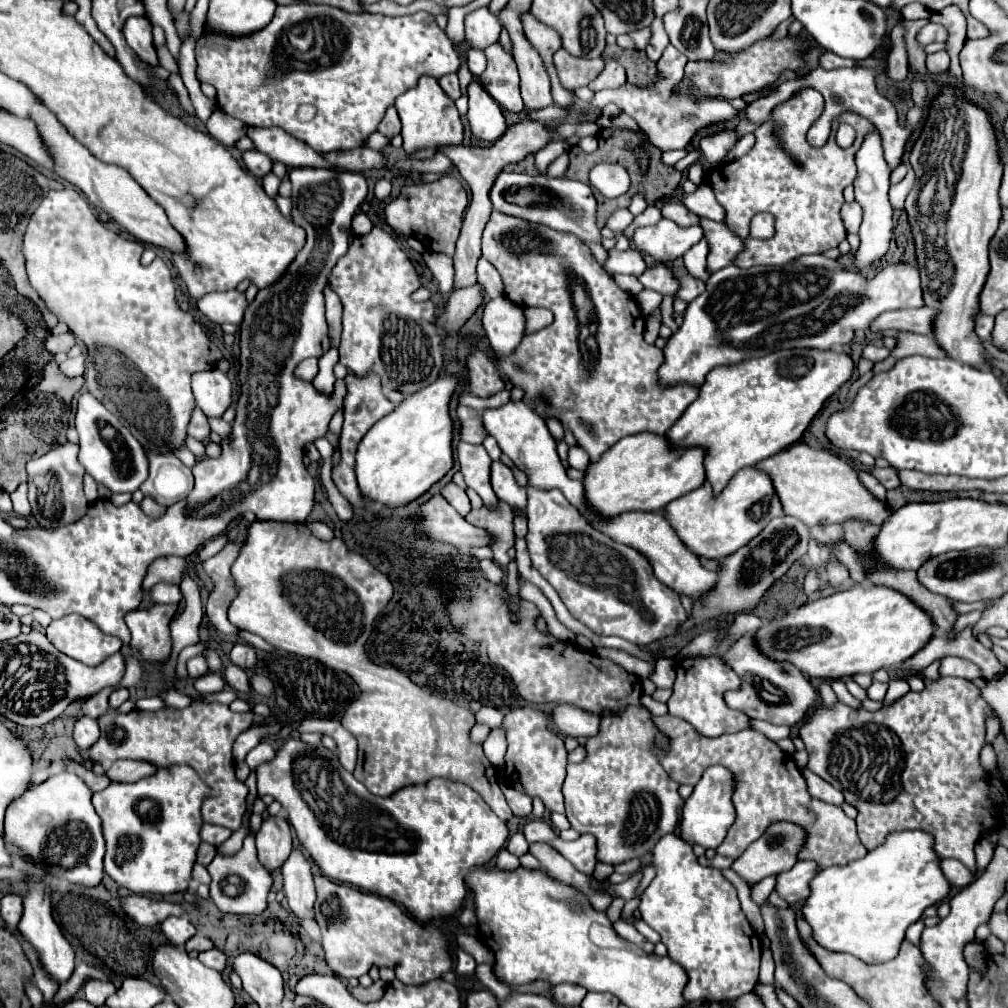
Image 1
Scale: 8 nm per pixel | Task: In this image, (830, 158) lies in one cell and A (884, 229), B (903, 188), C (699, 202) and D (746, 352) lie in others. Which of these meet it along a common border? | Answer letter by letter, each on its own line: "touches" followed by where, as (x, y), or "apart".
A: touches (856, 154)
B: apart
C: touches (716, 199)
D: touches (762, 264)

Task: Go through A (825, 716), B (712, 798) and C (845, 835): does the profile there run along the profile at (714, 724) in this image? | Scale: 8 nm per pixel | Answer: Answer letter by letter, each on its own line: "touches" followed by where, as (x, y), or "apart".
A: apart
B: apart
C: touches (704, 734)

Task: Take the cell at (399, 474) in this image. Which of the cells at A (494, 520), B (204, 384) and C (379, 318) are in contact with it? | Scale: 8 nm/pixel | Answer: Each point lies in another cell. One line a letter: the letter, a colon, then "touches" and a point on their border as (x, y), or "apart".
A: apart
B: apart
C: touches (424, 387)

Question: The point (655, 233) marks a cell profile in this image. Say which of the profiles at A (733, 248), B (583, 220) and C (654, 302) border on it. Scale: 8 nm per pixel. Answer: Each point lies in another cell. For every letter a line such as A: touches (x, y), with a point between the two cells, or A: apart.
A: touches (702, 231)
B: apart
C: apart

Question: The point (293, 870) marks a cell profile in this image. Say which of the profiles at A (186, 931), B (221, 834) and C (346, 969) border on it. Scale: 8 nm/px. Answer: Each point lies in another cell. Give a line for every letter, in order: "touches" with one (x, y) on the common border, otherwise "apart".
A: apart
B: apart
C: touches (316, 897)

